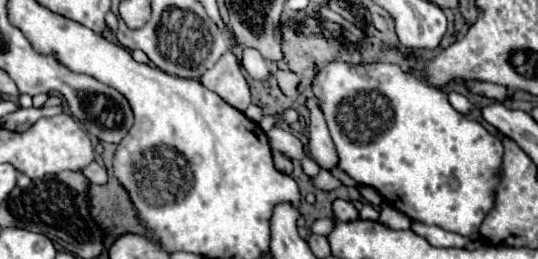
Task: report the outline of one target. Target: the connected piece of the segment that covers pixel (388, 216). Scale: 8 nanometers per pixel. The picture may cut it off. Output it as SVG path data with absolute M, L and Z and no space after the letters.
M390 204L380 206L380 222L392 230L408 230L410 228L410 218L406 218L402 212L392 208Z

